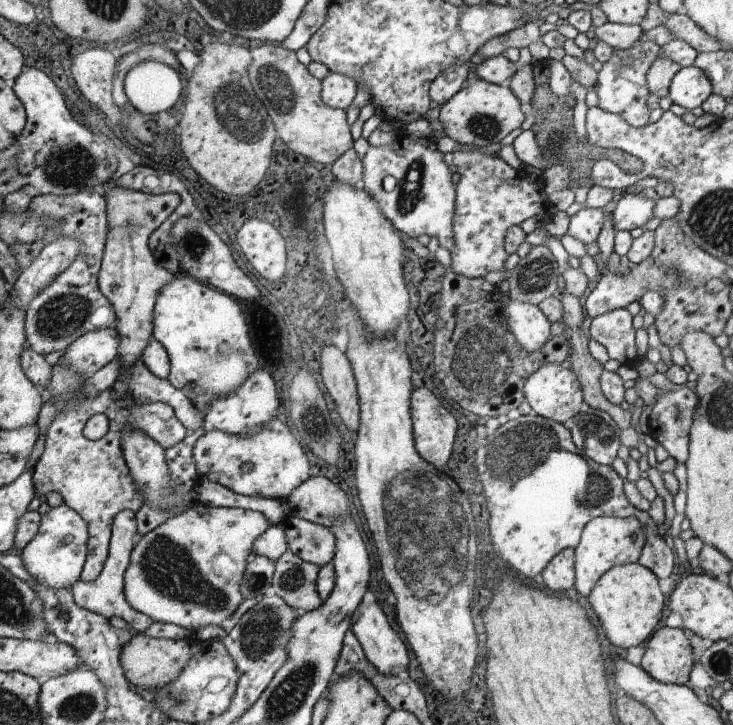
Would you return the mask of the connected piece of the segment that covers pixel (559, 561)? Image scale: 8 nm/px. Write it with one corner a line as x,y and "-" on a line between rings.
568,548
556,555
541,576
546,588
554,592
564,592
575,587
575,550

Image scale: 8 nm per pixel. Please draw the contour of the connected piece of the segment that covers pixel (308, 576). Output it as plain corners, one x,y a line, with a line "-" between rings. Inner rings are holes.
288,549
275,561
270,592
282,598
292,610
316,610
324,604
316,589
319,566
304,562

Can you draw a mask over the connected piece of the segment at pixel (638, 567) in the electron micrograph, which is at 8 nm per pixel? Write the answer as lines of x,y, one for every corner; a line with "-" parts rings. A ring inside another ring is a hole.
642,564
617,565
600,578
588,601
613,645
628,649
644,645
656,631
664,610
664,594
658,586
658,576

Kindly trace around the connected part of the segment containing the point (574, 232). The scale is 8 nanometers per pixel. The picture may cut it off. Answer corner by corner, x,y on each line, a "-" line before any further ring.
583,207
570,218
568,235
578,238
582,244
598,241
599,234
607,222
607,211
604,208

